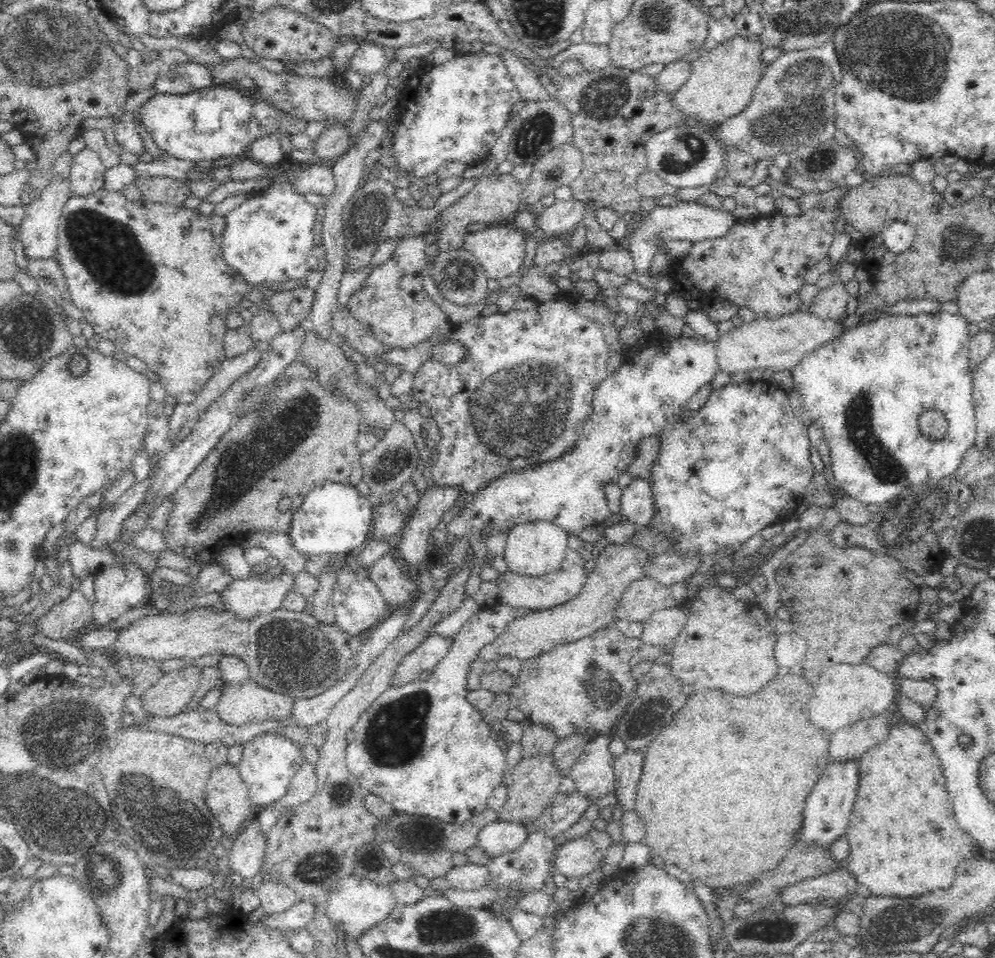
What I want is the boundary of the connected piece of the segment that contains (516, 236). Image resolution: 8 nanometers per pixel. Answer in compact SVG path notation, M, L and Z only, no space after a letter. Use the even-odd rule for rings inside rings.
M510 222L498 224L495 228L488 227L484 230L468 233L463 248L469 250L478 259L489 279L500 279L514 275L522 266L524 250L526 250L526 234Z

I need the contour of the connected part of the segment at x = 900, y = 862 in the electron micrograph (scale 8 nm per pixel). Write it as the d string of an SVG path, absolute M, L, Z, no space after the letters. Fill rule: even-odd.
M896 720L886 740L858 758L858 770L860 786L845 835L850 843L850 855L844 861L856 883L868 888L871 895L899 898L914 898L936 889L950 888L958 864L971 859L970 854L977 845L970 834L956 824L941 762L924 729Z

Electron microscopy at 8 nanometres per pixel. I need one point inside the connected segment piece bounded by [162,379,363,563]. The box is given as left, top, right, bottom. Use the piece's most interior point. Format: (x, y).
(305, 435)

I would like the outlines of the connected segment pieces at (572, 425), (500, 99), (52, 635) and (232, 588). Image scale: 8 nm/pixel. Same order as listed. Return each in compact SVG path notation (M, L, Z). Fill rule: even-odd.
M563 295L555 300L546 302L537 302L535 308L524 311L513 309L505 313L494 313L490 315L479 315L473 319L461 322L454 326L453 330L446 333L440 338L442 341L452 341L458 344L463 344L468 349L466 360L456 366L446 365L438 361L427 362L415 373L414 387L411 394L413 399L430 407L432 419L440 428L442 440L438 446L437 462L432 463L431 478L438 486L462 487L466 493L475 494L482 490L486 484L493 481L508 471L516 471L525 469L526 467L552 462L554 459L560 458L564 453L568 453L570 449L578 442L578 438L582 433L584 424L592 414L592 402L594 394L598 386L609 376L607 362L611 353L606 347L603 326L592 321L588 316L579 314L576 309L570 308L570 304Z
M484 51L458 53L453 59L434 66L418 76L407 75L405 83L406 88L400 96L397 118L399 125L391 146L392 156L400 169L399 173L391 170L393 179L404 175L419 180L434 174L446 162L464 162L468 166L474 161L488 157L509 120L512 106L522 99L503 59L495 53Z
M71 590L67 598L52 605L48 613L35 621L35 627L43 638L65 640L72 634L81 634L92 621L91 602L82 591Z
M291 572L282 573L275 578L262 580L255 576L247 579L234 579L221 591L221 606L231 610L238 618L254 618L260 614L268 614L281 608L282 600L287 592L294 591L294 576Z

